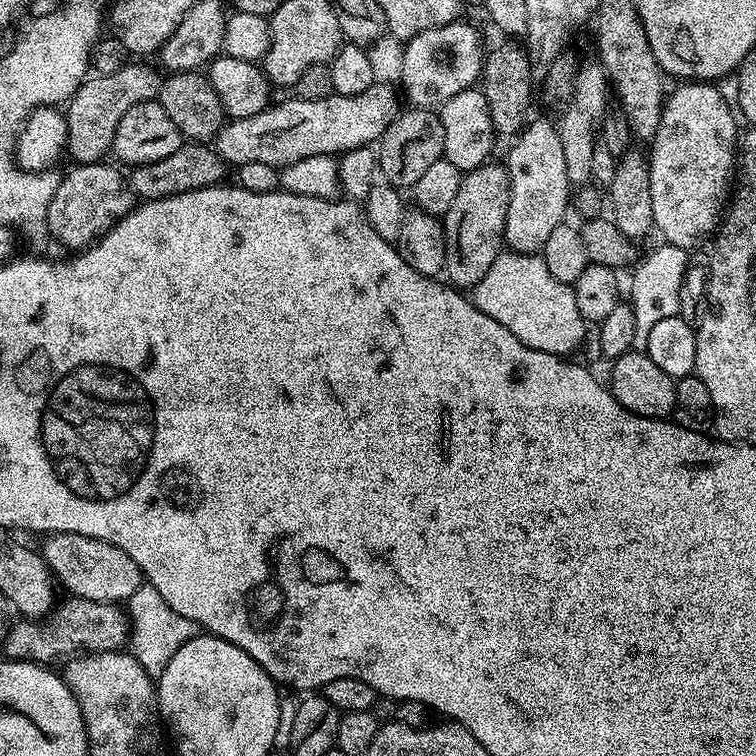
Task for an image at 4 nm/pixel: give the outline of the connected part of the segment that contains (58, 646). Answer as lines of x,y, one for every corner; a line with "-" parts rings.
81,596
64,599
68,600
61,604
59,601
45,616
17,619
17,624
13,623
4,636
3,655
10,660
30,660
48,666
59,656
79,658
85,654
118,652
125,647
130,638
130,622
123,607

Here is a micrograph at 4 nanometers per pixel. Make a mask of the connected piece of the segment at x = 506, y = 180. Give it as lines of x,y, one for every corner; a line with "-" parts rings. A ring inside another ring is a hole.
489,162
461,175
458,195
442,218
446,238
444,272
451,287
471,290
494,266
505,247
506,210
510,206
510,178
503,163
-
448,276
448,277
447,277

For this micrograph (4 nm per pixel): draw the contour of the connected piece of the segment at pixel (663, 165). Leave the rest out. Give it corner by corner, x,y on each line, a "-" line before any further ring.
684,82
679,85
681,88
671,89
670,95
665,99
662,110
662,122
658,122
658,130
655,138
650,142
652,156
647,157
648,173
650,174
650,203
654,206
655,231
661,232
663,239
669,244
679,248
695,249
694,246
703,236
711,237
719,229
722,217
730,203
730,189
734,184
734,169
738,164
738,131
736,132
737,113
733,105
722,98
717,85
712,82

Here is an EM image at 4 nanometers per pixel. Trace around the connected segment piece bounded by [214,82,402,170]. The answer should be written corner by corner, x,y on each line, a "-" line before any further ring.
373,82
369,88
362,90
362,94
353,96
333,94
321,100
289,98
289,100
282,101
281,104
273,103
271,106
263,108
250,118
229,119
214,137
214,151
228,166
232,166
232,164
239,166
246,162
266,162
266,166
274,166
282,170
294,162
302,162
302,158
335,157
337,154
343,154
355,148
375,145
385,130
396,121
402,108
402,104
400,105
396,101
397,89
394,90
390,85
380,83

